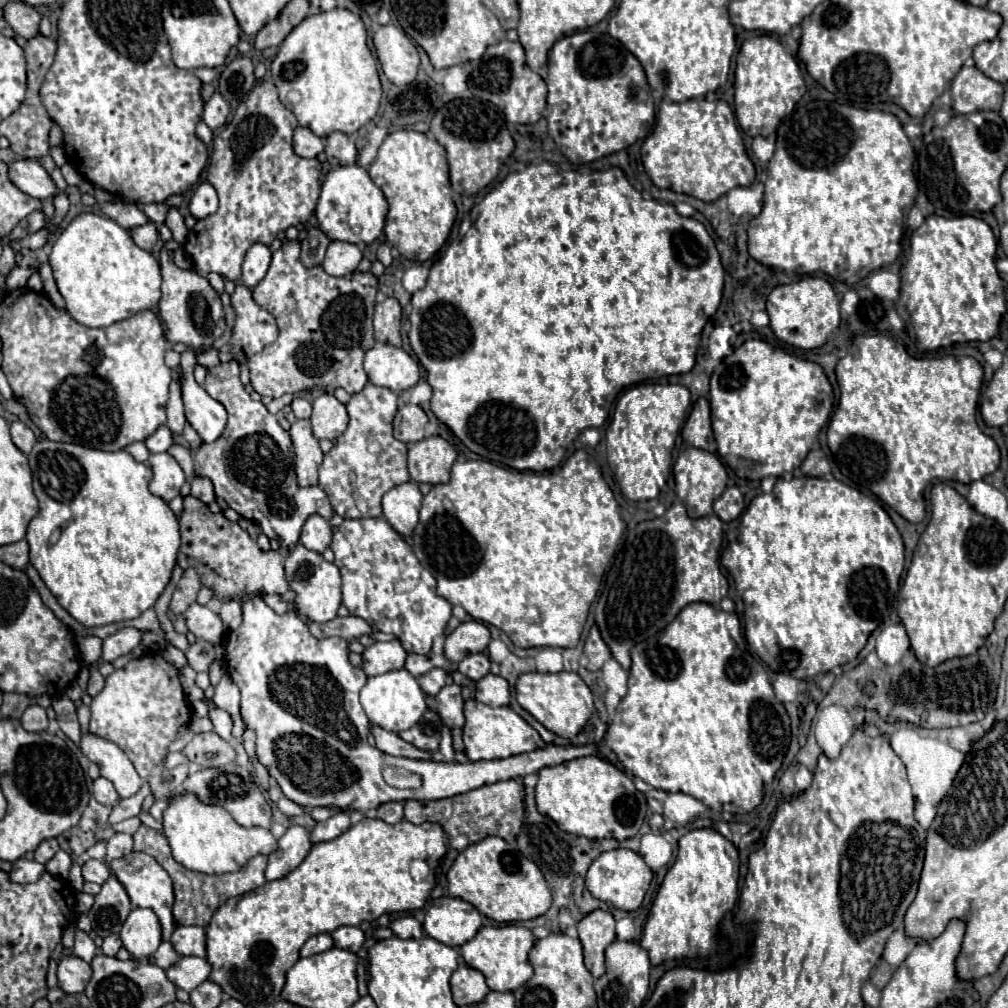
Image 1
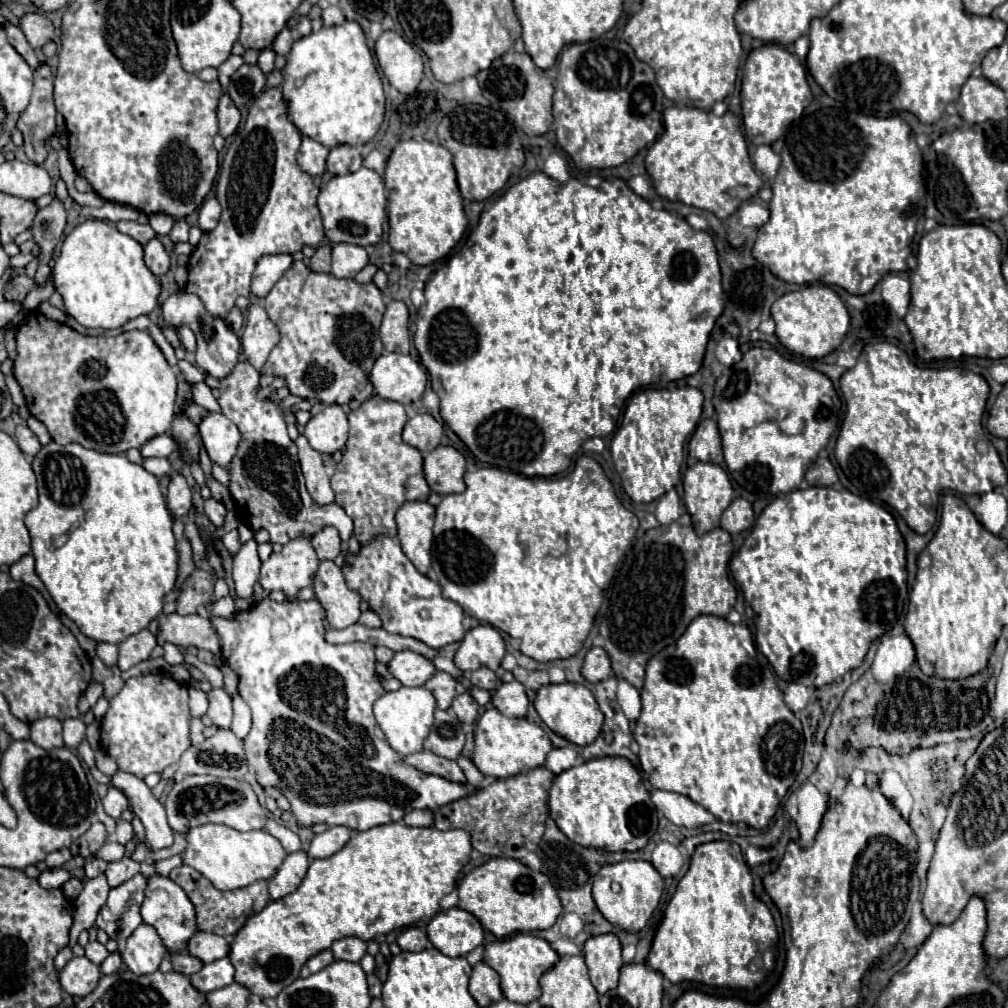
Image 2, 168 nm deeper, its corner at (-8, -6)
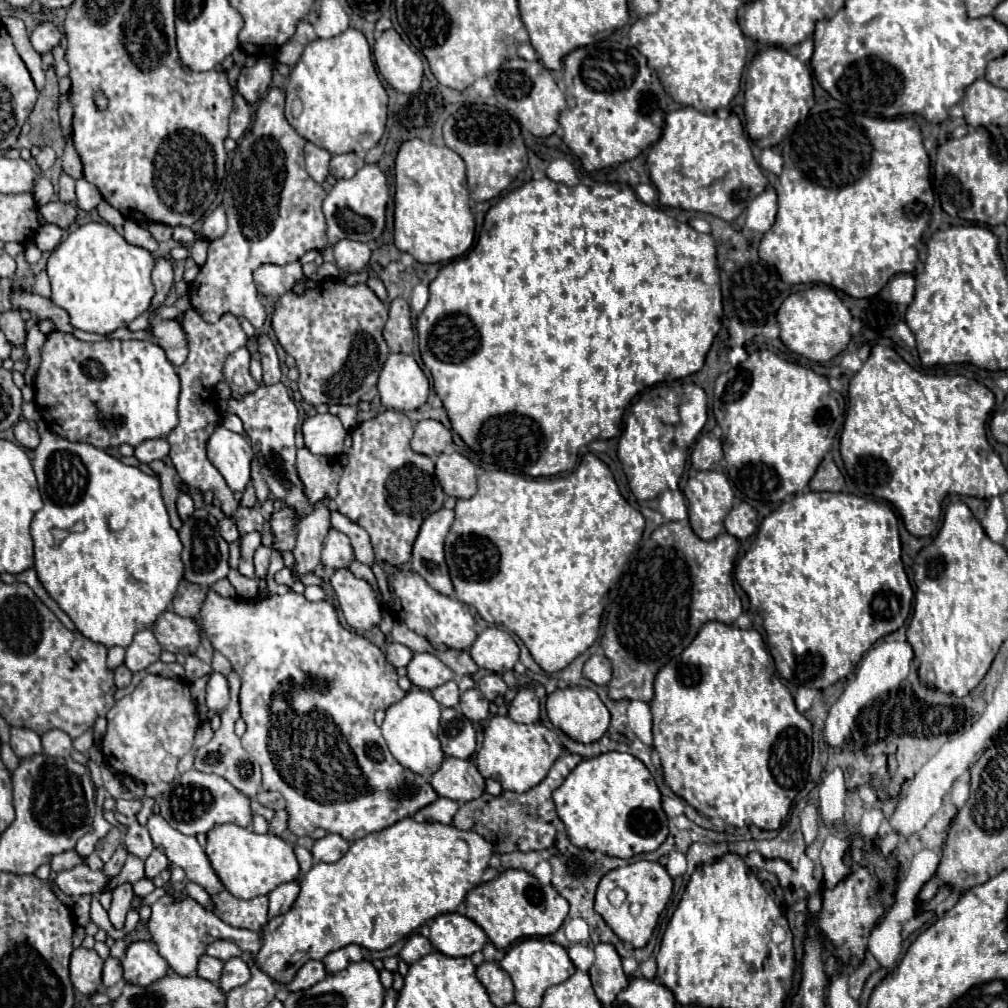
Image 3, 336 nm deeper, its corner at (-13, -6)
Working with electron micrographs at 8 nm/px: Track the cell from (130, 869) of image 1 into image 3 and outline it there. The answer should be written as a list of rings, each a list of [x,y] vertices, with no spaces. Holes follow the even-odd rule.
[[[164,894],[160,900],[156,900],[152,904],[152,916],[148,920],[148,930],[150,930],[152,942],[156,944],[160,956],[180,976],[190,976],[196,972],[198,958],[204,954],[206,946],[214,940],[236,942],[248,954],[254,954],[254,950],[258,950],[258,932],[232,928],[232,926],[224,924],[210,910],[206,910],[204,906],[200,906],[194,898],[190,898],[186,894],[182,898],[176,898],[172,894]]]

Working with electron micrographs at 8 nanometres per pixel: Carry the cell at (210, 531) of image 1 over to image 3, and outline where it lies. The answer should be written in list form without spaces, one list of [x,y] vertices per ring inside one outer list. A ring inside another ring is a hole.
[[[318,502],[314,508],[314,514],[308,514],[298,524],[298,536],[296,546],[292,550],[294,554],[294,566],[284,566],[280,572],[276,572],[274,580],[278,584],[294,586],[298,582],[298,576],[312,574],[316,566],[320,564],[320,552],[322,552],[322,540],[330,530],[330,504]]]

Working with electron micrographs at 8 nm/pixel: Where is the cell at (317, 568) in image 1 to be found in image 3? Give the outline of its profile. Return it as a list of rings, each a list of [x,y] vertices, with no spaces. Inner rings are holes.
[[[338,568],[330,576],[330,584],[348,626],[354,630],[368,630],[380,622],[380,604],[366,580],[358,580],[348,568]]]

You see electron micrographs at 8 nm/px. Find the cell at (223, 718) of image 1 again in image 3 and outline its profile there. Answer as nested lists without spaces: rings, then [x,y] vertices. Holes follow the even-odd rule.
[[[212,674],[208,686],[206,686],[206,704],[212,712],[222,714],[226,710],[230,702],[230,694],[228,694],[228,682],[222,674]]]

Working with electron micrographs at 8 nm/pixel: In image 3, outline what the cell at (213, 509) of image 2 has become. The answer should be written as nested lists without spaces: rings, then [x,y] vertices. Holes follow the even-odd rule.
[[[222,518],[220,522],[220,534],[222,534],[222,538],[226,540],[226,542],[234,542],[234,540],[238,540],[240,538],[240,534],[238,534],[238,530],[236,530],[236,524],[234,524],[234,518]]]

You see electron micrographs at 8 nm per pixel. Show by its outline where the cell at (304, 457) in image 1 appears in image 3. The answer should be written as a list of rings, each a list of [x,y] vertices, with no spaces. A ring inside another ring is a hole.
[[[306,446],[298,450],[296,458],[298,476],[306,486],[310,502],[334,500],[338,496],[338,482],[342,478],[342,466],[334,456],[312,454]]]

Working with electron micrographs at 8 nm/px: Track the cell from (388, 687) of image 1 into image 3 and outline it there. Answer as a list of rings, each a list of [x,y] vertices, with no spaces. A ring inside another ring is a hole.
[[[414,688],[406,692],[406,696],[400,702],[394,702],[390,708],[386,708],[382,734],[384,740],[388,742],[392,756],[404,768],[422,776],[430,776],[444,760],[444,752],[438,740],[438,722],[440,722],[440,704],[432,698],[428,690]]]

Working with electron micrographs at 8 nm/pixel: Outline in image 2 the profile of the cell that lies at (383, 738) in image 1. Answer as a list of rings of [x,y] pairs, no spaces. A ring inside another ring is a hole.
[[[417,752],[417,754],[411,754],[405,758],[407,764],[415,766],[417,770],[425,772],[425,774],[437,774],[441,778],[449,778],[451,782],[465,782],[465,774],[463,770],[457,766],[455,760],[447,760],[443,756],[437,756],[433,752]]]

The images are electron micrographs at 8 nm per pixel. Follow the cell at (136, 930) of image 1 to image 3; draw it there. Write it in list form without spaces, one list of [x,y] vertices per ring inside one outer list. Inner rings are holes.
[[[138,940],[132,942],[126,950],[126,956],[122,960],[124,978],[126,982],[134,982],[138,986],[148,986],[150,982],[156,982],[162,978],[168,970],[166,960],[158,954],[152,942]]]

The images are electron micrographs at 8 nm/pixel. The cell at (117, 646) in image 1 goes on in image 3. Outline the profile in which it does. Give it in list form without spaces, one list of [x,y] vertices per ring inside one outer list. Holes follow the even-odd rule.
[[[146,628],[146,630],[140,630],[134,636],[134,642],[126,648],[126,660],[124,660],[124,664],[132,672],[146,670],[150,664],[154,664],[154,662],[160,660],[160,652],[162,652],[162,648],[160,648],[158,640],[154,638],[152,630]]]

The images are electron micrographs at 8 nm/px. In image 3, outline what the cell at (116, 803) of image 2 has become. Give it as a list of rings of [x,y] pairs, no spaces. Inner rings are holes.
[[[116,800],[116,810],[128,818],[134,818],[142,808],[140,800]]]

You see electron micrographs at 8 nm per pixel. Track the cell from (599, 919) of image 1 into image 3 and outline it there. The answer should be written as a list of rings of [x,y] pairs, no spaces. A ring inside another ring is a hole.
[[[598,944],[594,946],[596,960],[592,964],[590,978],[594,992],[602,1004],[614,1002],[620,990],[626,988],[628,976],[622,970],[622,958],[618,956],[616,948],[612,944]]]

